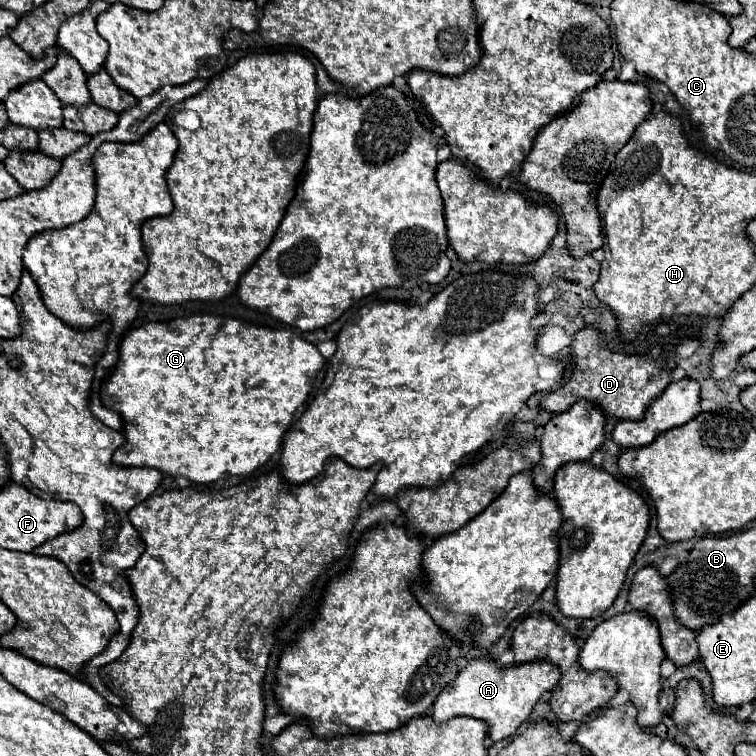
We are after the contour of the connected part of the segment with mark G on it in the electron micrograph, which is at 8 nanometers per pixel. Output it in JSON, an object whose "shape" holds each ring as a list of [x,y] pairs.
{"shape":[[[196,314],[190,318],[180,318],[172,322],[148,322],[136,330],[130,330],[128,334],[122,336],[120,346],[118,346],[118,362],[116,366],[108,372],[108,376],[102,382],[100,398],[102,404],[108,410],[114,410],[120,414],[124,426],[122,434],[126,442],[114,452],[112,462],[118,466],[138,466],[138,468],[156,468],[168,476],[184,476],[194,484],[216,484],[222,478],[228,476],[250,476],[254,474],[262,464],[270,460],[270,456],[280,448],[282,436],[288,428],[288,424],[294,418],[294,412],[298,406],[302,406],[312,390],[312,382],[316,378],[316,372],[322,368],[324,356],[318,352],[318,348],[300,336],[296,336],[290,330],[272,330],[272,328],[262,328],[252,322],[234,318],[234,316],[222,316],[222,314]]]}

